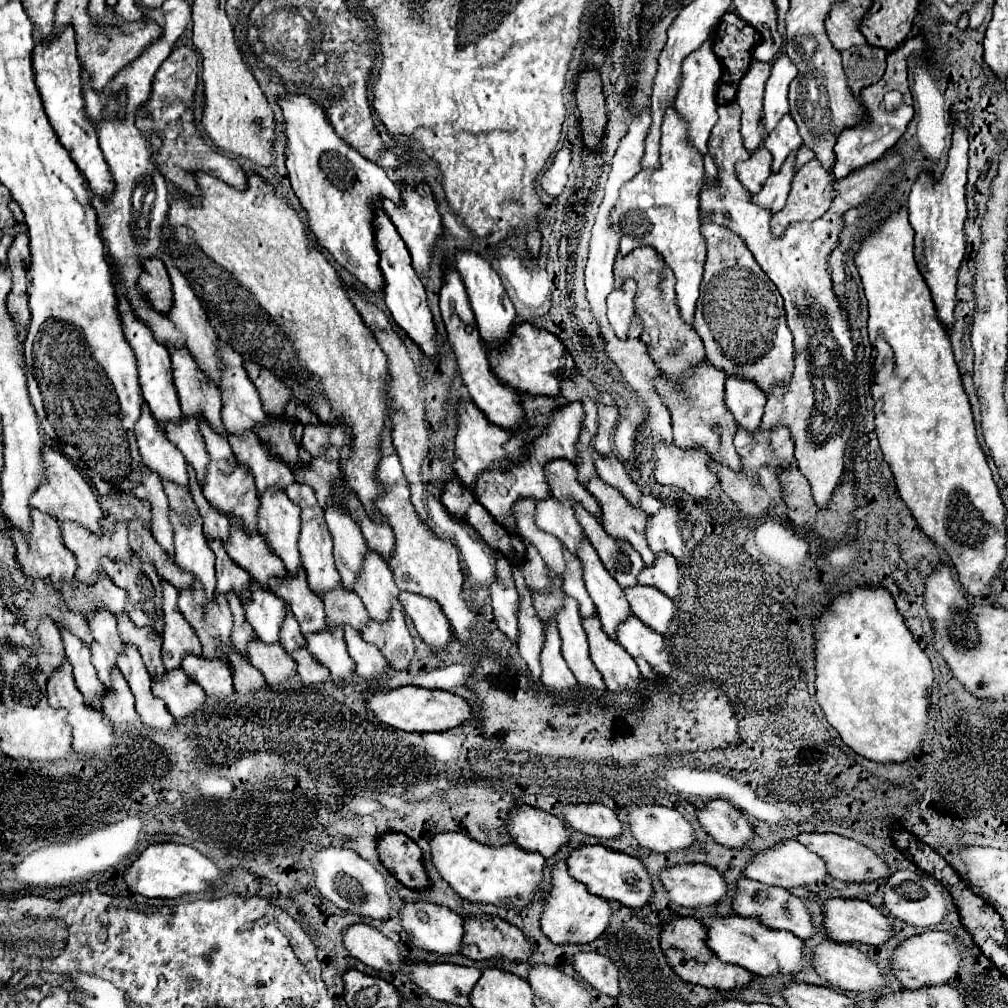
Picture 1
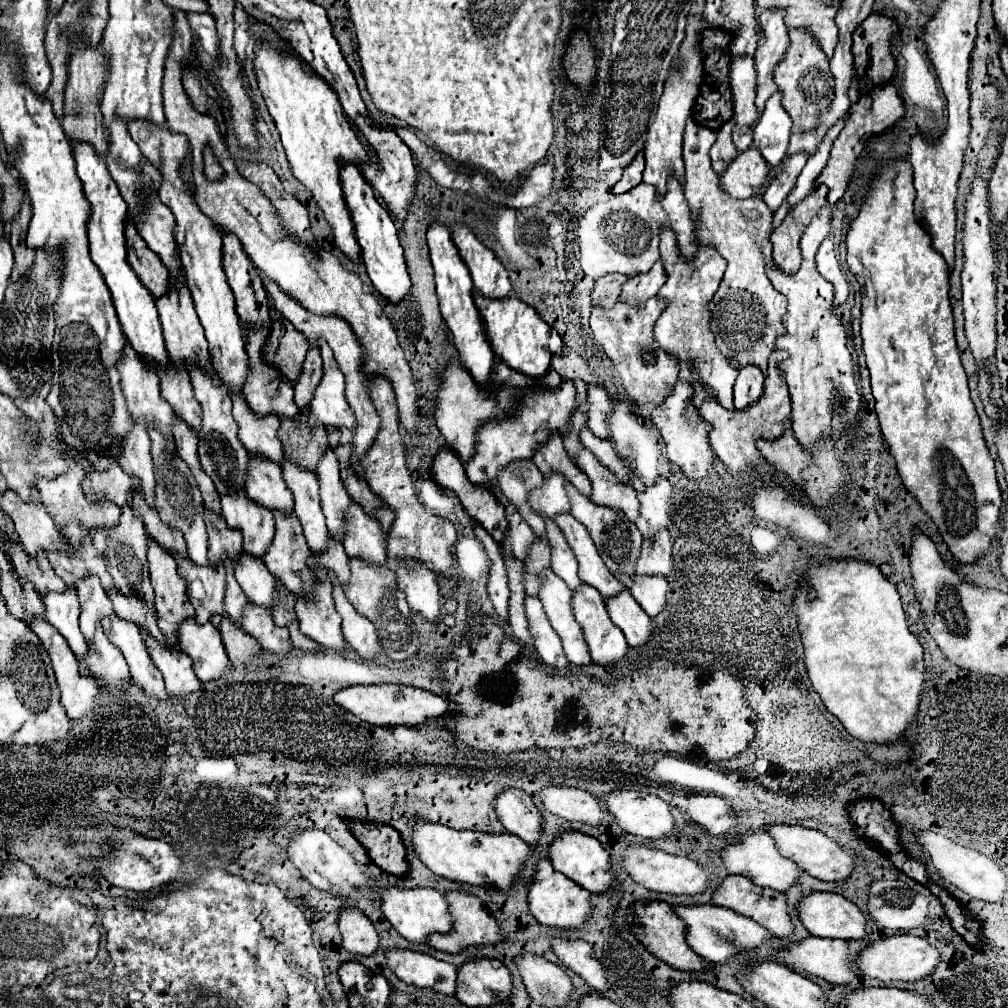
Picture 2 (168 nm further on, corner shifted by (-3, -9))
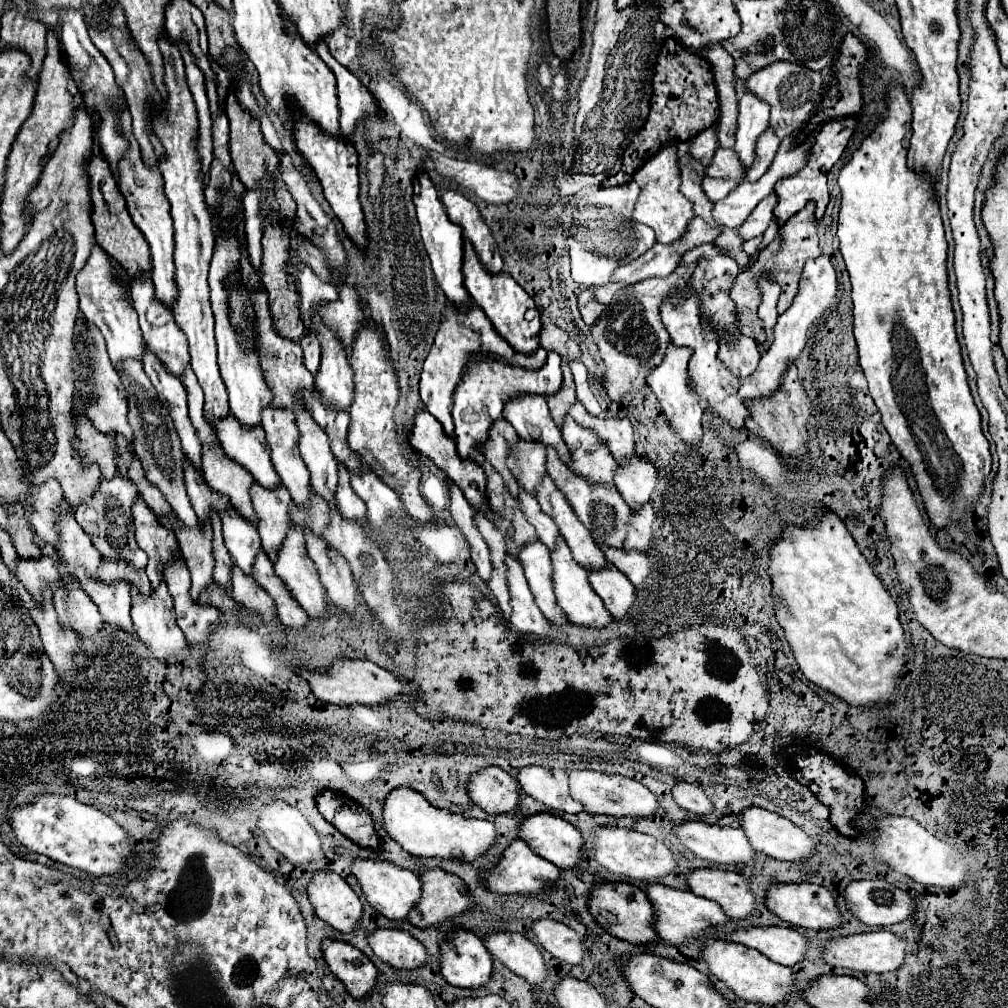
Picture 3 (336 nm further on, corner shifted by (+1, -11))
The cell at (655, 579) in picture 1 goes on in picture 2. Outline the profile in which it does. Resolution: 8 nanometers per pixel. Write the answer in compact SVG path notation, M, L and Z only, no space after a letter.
M660 529L652 539L642 541L636 573L668 575L672 571L672 541L666 529Z

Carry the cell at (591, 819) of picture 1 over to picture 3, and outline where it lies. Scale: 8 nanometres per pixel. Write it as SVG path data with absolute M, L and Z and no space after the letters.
M524 767L518 773L518 783L522 791L536 801L544 803L554 813L582 813L584 809L570 795L568 775L562 769L544 767Z

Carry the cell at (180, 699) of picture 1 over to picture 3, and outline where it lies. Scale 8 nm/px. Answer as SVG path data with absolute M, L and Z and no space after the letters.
M162 581L162 585L156 591L152 591L148 597L142 597L136 589L132 589L130 593L132 593L132 613L130 615L132 615L134 627L138 631L140 641L152 651L152 655L164 663L170 663L174 655L184 655L184 651L188 649L188 643L184 639L184 633L176 625L172 597L166 589L166 583Z

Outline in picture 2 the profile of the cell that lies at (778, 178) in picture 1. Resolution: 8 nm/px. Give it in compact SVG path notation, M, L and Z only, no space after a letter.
M690 117L688 125L686 125L686 133L684 133L684 163L686 163L686 185L684 185L684 195L686 195L686 199L688 199L688 205L692 207L690 213L694 213L696 221L700 223L700 225L698 225L698 227L700 227L700 229L698 229L698 239L700 239L702 243L706 243L706 245L712 245L712 247L714 247L714 249L716 249L716 251L728 261L728 267L726 267L724 279L722 279L722 283L720 283L720 289L716 291L714 299L710 301L710 311L712 311L710 329L716 333L718 349L720 349L724 355L728 355L728 359L732 361L732 365L736 365L738 369L742 369L742 365L750 365L750 363L754 363L754 365L760 365L760 369L764 369L764 373L766 373L766 367L768 367L768 355L774 351L776 337L780 337L780 333L784 333L782 317L784 317L784 305L786 305L786 297L784 297L780 291L776 291L776 289L772 287L772 283L770 283L770 279L768 279L768 275L766 275L766 269L774 265L774 263L772 263L772 249L770 249L770 245L768 245L768 241L770 241L770 225L772 225L772 211L764 205L762 199L752 197L752 199L744 199L744 201L740 201L740 199L728 197L728 195L718 187L718 181L720 181L720 179L718 179L718 175L714 173L714 169L712 169L712 165L710 165L710 155L708 155L708 151L710 151L714 139L716 139L716 131L712 131L712 129L704 129L702 125L696 125L696 121L692 121L692 117Z

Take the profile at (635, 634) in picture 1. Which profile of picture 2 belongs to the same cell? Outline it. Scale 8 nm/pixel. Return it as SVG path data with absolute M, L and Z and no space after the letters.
M628 589L606 599L610 619L622 629L630 645L644 645L652 633L652 621L644 609L636 603Z

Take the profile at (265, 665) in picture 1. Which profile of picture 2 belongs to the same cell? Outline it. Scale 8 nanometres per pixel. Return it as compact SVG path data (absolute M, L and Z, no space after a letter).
M246 603L242 613L244 613L242 615L244 631L250 633L252 637L256 637L264 649L270 649L272 653L284 655L292 647L288 629L278 627L272 621L272 615L268 613L268 609L254 605L254 603Z

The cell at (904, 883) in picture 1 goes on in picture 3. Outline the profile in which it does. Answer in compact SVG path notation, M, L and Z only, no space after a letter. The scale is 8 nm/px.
M884 879L852 881L846 887L848 909L866 925L888 927L912 915L912 899L906 891Z

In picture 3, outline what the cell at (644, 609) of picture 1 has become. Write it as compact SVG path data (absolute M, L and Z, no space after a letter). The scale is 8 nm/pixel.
M600 547L602 553L606 555L608 563L612 563L618 571L622 571L632 585L640 591L646 585L646 579L650 577L650 561L642 553L634 551L618 551L612 547Z

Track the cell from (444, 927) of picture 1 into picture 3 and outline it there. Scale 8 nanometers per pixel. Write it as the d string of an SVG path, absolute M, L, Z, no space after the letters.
M368 859L368 861L354 861L352 863L352 873L356 875L356 879L358 879L360 887L362 887L362 893L366 897L366 901L380 915L384 915L390 921L404 923L408 919L408 911L412 907L416 907L416 903L420 901L422 883L412 871L400 869L400 867L396 867L392 863L386 863L386 861L370 861Z

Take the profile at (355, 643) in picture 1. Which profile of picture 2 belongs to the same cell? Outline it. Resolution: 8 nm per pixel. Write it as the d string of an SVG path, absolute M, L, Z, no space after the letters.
M328 571L328 577L334 585L334 603L336 603L336 611L342 617L342 633L346 637L346 641L350 643L352 649L356 649L356 653L362 659L374 659L378 655L380 649L380 641L376 637L374 625L370 623L368 617L362 617L346 599L340 581L336 579L334 573Z

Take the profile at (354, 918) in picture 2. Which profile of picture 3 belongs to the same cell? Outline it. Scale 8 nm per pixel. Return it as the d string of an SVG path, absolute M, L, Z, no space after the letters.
M318 871L308 885L308 899L316 915L340 933L354 933L362 919L362 901L336 873Z

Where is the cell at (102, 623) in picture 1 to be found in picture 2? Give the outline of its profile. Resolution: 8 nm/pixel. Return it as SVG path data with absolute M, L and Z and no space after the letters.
M86 575L76 581L82 613L80 613L80 629L86 637L86 641L92 641L96 625L102 621L104 615L112 613L112 603L102 589L102 583L98 575Z

